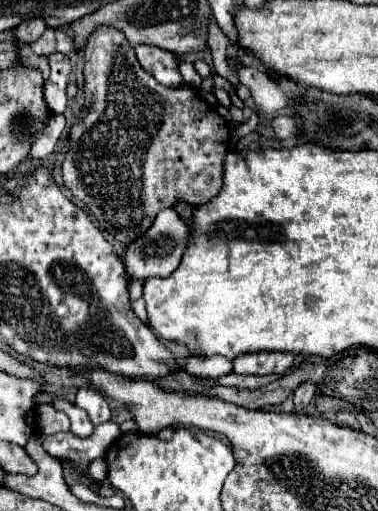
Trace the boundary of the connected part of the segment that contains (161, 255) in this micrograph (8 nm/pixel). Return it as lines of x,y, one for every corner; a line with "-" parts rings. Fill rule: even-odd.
164,209
158,213
154,225
134,243
130,243
124,255
124,265
130,275
130,279
148,279
148,277
168,277
176,271
180,265
180,259
190,243
190,231
188,223
182,221
182,217
174,209

